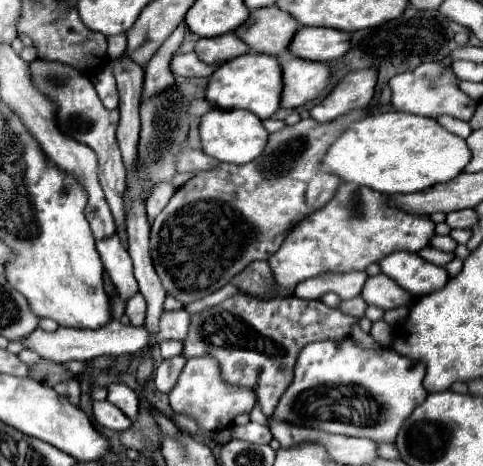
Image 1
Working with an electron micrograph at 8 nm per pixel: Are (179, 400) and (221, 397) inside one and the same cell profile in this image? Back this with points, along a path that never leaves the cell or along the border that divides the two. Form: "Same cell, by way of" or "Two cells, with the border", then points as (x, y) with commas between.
Same cell, by way of (200, 392)

